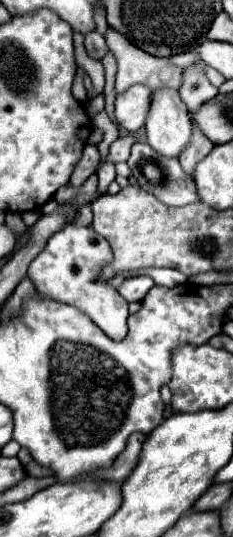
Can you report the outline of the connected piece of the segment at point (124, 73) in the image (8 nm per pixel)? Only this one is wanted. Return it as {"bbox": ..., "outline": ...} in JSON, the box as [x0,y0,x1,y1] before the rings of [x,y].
{"bbox":[105,28,183,94],"outline":[[[111,28],[105,40],[119,64],[117,80],[115,80],[115,94],[121,94],[133,84],[145,84],[151,90],[159,90],[159,88],[179,90],[181,88],[183,70],[175,66],[169,58],[155,58],[139,50],[125,36],[121,36],[119,32]]]}

